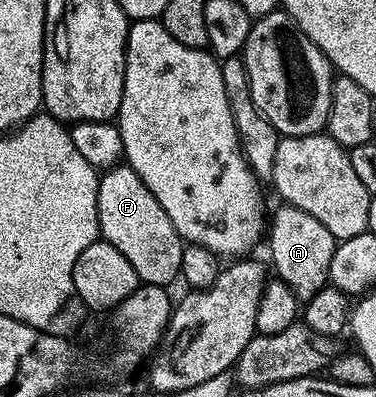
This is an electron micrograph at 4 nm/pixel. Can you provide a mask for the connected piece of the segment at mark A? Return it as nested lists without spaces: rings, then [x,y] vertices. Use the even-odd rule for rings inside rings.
[[[292,204],[279,206],[269,220],[269,240],[271,236],[270,267],[278,279],[293,290],[293,294],[301,302],[313,298],[317,290],[328,287],[329,262],[333,262],[333,250],[337,241],[313,214],[305,214],[305,210],[297,210]]]

